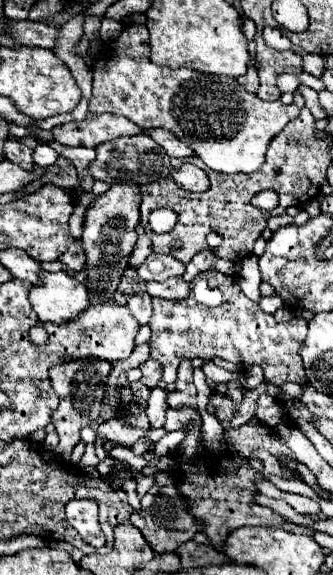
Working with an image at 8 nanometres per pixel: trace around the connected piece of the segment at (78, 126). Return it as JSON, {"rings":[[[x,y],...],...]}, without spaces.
{"rings":[[[87,112],[85,120],[73,120],[61,126],[55,126],[51,130],[53,140],[63,146],[85,146],[85,148],[97,148],[103,142],[115,140],[119,136],[137,136],[143,130],[121,118],[121,116],[109,116],[109,114],[93,114]]]}

